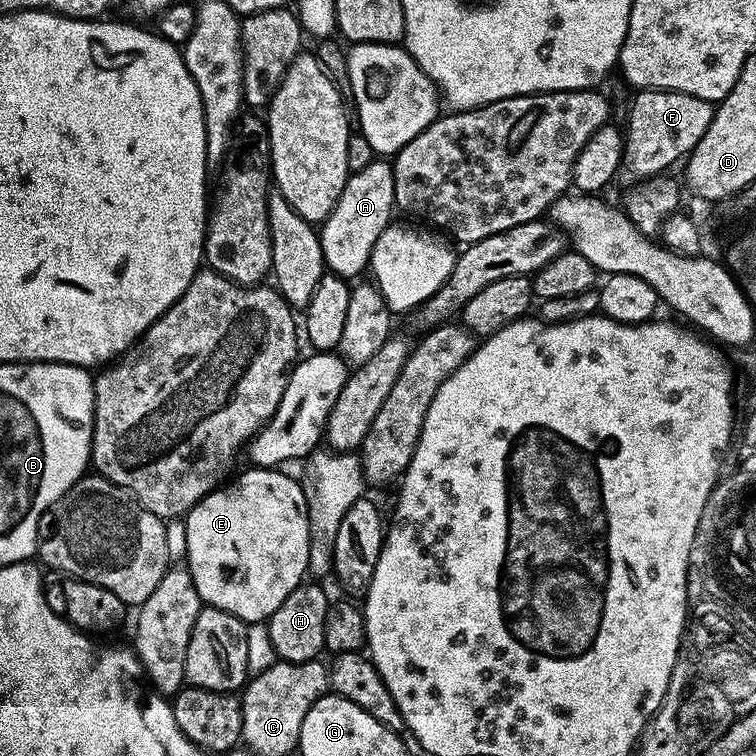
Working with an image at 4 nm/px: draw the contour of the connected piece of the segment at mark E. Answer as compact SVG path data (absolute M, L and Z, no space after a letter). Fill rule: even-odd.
M252 466L249 469L249 472L242 473L233 484L225 483L223 486L217 488L215 492L209 492L207 496L202 497L187 512L186 519L183 521L183 523L185 522L184 548L188 551L186 567L192 576L197 594L200 595L201 601L207 607L226 610L245 622L264 622L269 617L272 617L274 612L278 610L278 606L282 606L285 598L305 579L308 572L308 555L310 554L312 535L310 534L310 526L308 525L308 499L304 497L303 487L299 483L295 484L286 473L280 472L284 470L273 470L268 466Z

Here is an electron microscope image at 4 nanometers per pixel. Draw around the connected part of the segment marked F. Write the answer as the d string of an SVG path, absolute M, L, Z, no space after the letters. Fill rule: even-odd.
M640 90L635 93L632 113L626 127L626 168L639 178L647 178L668 170L675 160L683 161L712 121L714 104L692 92Z

